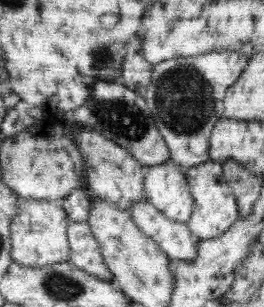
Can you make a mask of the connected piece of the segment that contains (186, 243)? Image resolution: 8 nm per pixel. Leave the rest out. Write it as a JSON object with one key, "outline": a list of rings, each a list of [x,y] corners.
{"outline":[[[147,200],[134,202],[129,211],[140,231],[155,241],[170,260],[197,258],[198,239],[186,223],[167,218]]]}

